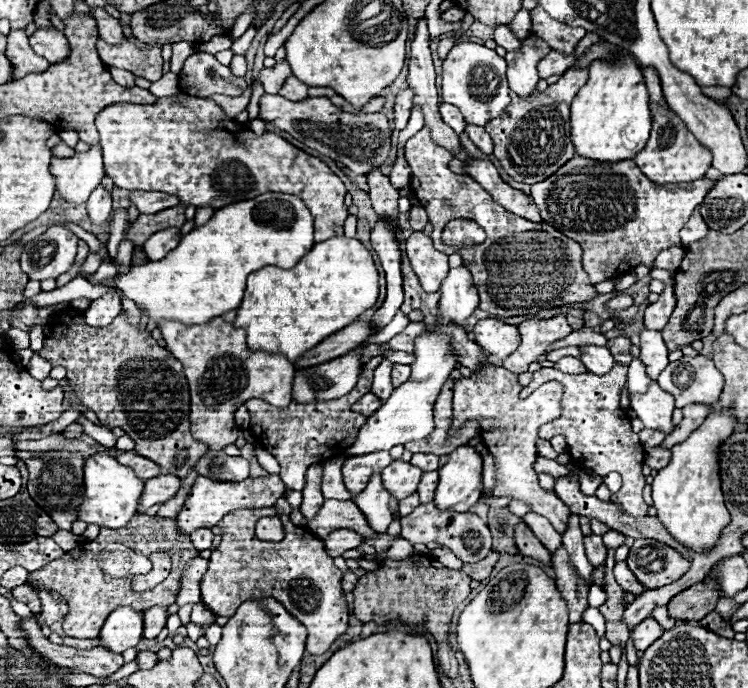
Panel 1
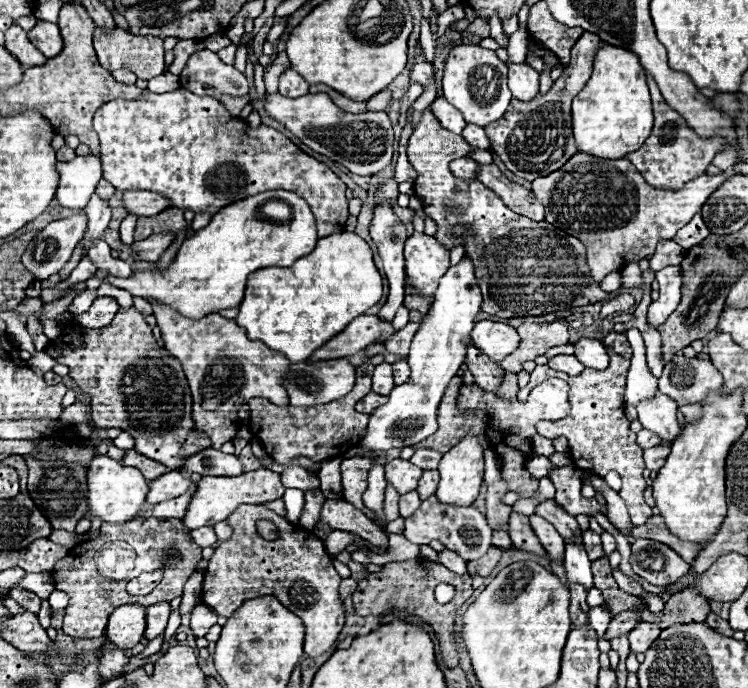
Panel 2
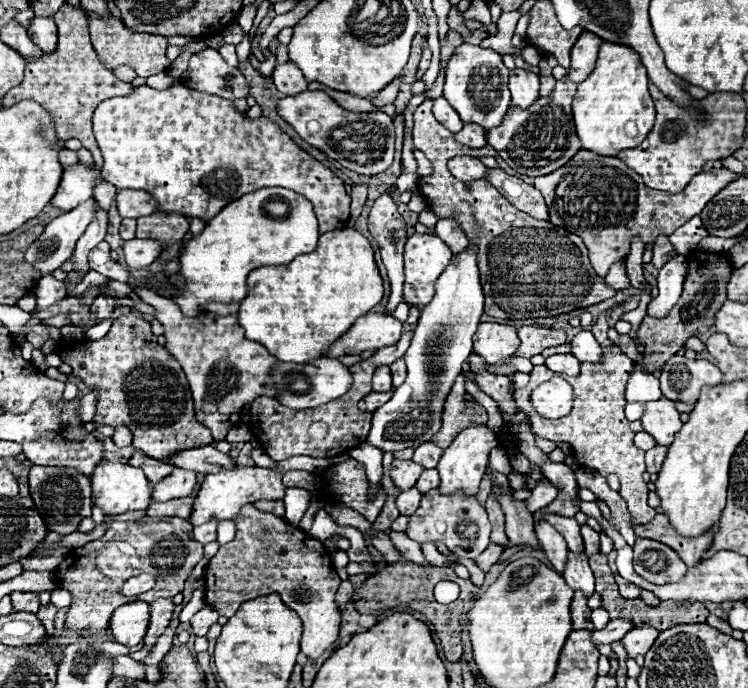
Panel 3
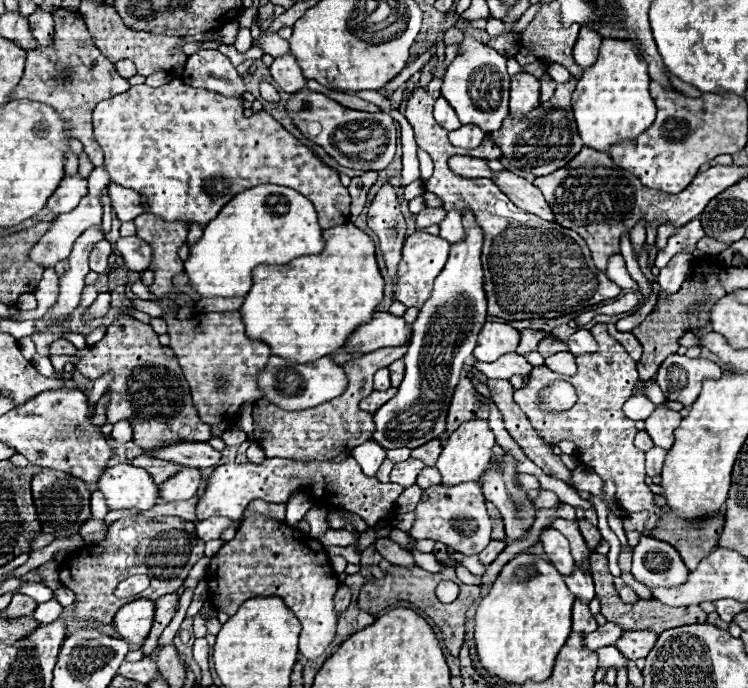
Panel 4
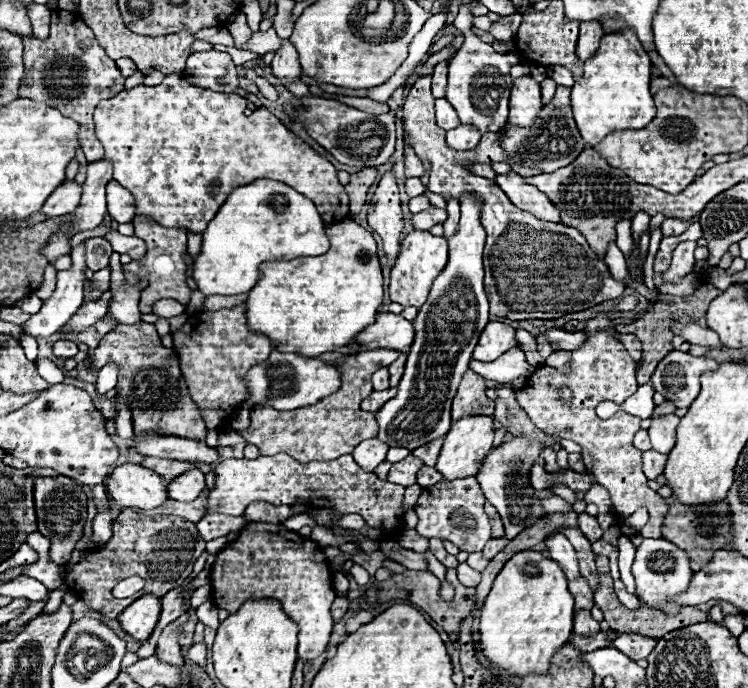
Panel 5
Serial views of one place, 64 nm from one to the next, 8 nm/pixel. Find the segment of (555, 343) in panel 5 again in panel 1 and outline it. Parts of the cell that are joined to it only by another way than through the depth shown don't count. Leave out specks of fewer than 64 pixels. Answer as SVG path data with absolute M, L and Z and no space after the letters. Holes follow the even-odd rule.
M584 344L580 346L580 360L592 374L608 374L614 366L614 356L606 346Z

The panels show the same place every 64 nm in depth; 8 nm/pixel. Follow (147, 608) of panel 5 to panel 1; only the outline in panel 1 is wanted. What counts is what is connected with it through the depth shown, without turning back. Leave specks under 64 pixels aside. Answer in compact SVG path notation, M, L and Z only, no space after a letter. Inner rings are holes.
M122 606L114 610L100 632L100 646L122 654L128 648L134 648L142 638L142 612Z

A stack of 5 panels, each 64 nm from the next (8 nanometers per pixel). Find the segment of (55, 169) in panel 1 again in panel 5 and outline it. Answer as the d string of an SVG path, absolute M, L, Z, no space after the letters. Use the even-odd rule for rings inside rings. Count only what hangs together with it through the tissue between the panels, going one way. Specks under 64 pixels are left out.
M64 182L62 186L58 186L58 190L54 190L48 196L42 212L46 214L46 218L70 214L80 204L80 196L82 196L82 186L78 186L76 182Z

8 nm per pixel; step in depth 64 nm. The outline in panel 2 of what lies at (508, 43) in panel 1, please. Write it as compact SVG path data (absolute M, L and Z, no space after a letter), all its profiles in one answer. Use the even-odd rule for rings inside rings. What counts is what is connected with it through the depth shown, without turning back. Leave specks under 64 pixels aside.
M497 13L492 14L492 18L488 20L490 22L490 36L494 38L494 40L498 40L504 48L508 46L508 38L504 36L504 32L502 32L502 26L500 26L500 18Z

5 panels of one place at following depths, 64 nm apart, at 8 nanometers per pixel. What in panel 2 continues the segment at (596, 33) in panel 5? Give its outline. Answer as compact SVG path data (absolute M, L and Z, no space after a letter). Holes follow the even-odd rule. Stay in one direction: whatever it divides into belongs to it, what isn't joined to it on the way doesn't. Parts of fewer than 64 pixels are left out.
M584 32L578 38L576 46L572 48L572 62L564 68L562 76L554 82L548 94L538 94L532 102L518 102L516 98L512 98L504 118L486 126L492 152L498 154L502 162L506 164L506 168L512 170L516 176L526 178L526 180L548 176L560 170L568 162L568 158L572 158L578 152L578 146L572 134L570 102L582 90L584 82L588 82L590 72L592 72L592 62L600 48L600 42L602 40L596 38L596 34ZM574 58L584 60L584 62L576 62Z

